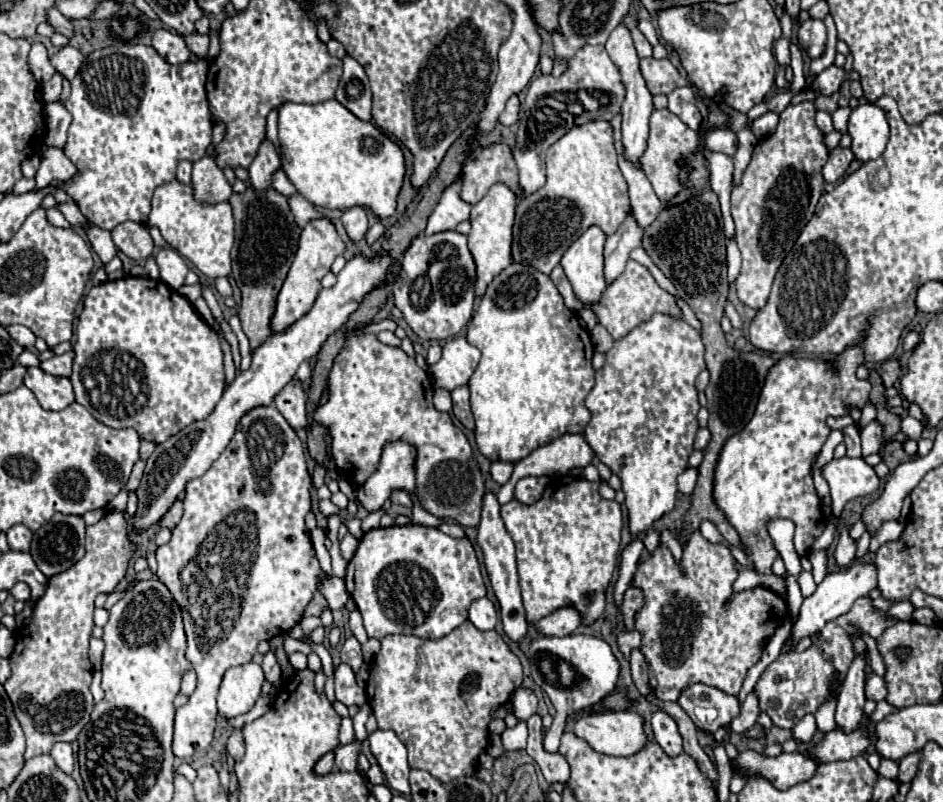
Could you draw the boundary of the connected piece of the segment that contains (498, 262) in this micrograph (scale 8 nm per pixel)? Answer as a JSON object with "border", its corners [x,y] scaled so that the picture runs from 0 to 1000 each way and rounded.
{"border":[[[524,229],[517,242],[503,254],[498,277],[501,287],[496,292],[496,307],[505,327],[505,369],[511,369],[522,352],[524,344],[528,344],[534,334],[541,332],[541,304],[543,304],[543,279],[545,279],[545,259],[547,259],[549,244],[534,229]]]}

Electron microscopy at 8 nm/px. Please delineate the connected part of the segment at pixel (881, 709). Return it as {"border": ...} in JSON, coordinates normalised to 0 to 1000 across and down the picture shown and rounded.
{"border":[[[935,873],[935,875],[929,875],[929,885],[923,890],[923,898],[927,898],[927,900],[933,900],[935,895],[940,895],[942,890],[946,890],[946,888],[950,888],[952,883],[948,883],[948,880],[944,880],[940,873]]]}

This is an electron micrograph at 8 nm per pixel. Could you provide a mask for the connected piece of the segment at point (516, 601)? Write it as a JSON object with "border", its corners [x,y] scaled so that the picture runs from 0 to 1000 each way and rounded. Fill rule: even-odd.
{"border":[[[524,616],[513,618],[513,633],[511,633],[511,651],[507,656],[507,681],[511,683],[513,706],[520,721],[520,728],[524,733],[524,741],[530,753],[530,773],[534,781],[537,793],[543,800],[554,800],[560,793],[560,773],[556,766],[554,746],[551,746],[551,731],[549,731],[549,713],[547,713],[547,693],[545,693],[545,676],[537,666],[534,651],[530,646],[530,628]]]}

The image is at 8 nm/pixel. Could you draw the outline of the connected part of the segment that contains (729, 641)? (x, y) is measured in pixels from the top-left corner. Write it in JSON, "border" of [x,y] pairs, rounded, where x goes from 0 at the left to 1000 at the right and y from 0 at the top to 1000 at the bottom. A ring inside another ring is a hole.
{"border":[[[740,661],[732,668],[730,678],[725,681],[725,696],[721,703],[717,703],[710,686],[702,681],[696,683],[696,688],[689,691],[687,698],[683,698],[677,706],[672,731],[683,736],[685,753],[674,768],[674,786],[683,793],[681,813],[689,828],[687,855],[700,875],[715,875],[727,855],[734,855],[738,850],[780,868],[787,858],[793,833],[806,823],[810,798],[814,798],[821,791],[821,786],[834,773],[836,756],[819,736],[797,733],[778,743],[776,726],[780,721],[783,713],[778,708],[774,683],[768,678],[753,678],[744,671]],[[774,743],[778,746],[774,756],[770,756],[770,748]]]}

